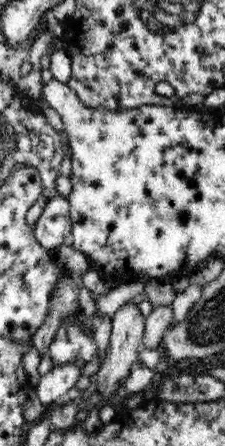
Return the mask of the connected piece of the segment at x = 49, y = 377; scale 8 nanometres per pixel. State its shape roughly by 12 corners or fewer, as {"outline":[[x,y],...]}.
{"outline":[[82,365],[54,366],[35,386],[47,406],[66,398],[76,386]]}

